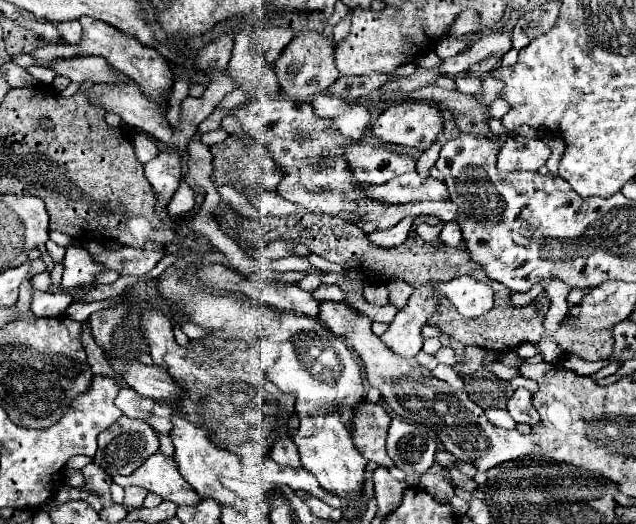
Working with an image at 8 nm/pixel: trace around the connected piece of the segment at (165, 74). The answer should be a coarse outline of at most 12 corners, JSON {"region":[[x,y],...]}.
{"region":[[82,17],[79,45],[47,44],[38,63],[100,55],[166,113],[174,75],[156,49]]}

